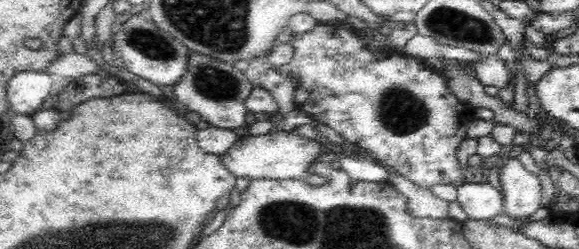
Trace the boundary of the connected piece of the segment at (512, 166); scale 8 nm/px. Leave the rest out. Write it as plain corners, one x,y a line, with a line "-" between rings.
512,158
500,169
499,181
503,196
503,213
513,219
525,219
542,207
543,187
537,174
523,168
519,159

